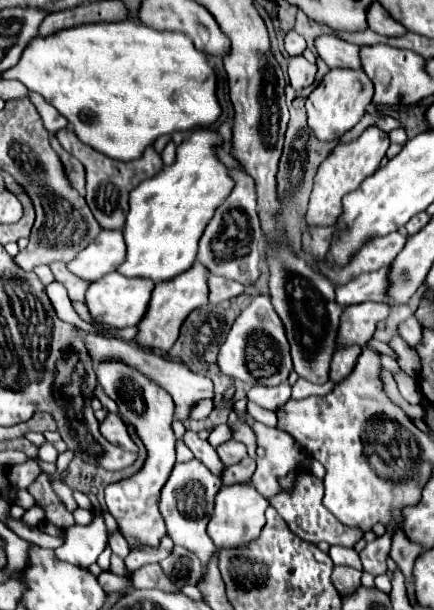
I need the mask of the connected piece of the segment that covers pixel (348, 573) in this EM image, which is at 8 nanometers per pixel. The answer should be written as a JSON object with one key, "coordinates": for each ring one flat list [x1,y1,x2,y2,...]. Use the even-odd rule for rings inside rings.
{"coordinates":[[334,567,332,581,338,589,338,593,352,593,356,587,360,587,360,577,362,573,356,571,354,567]]}

